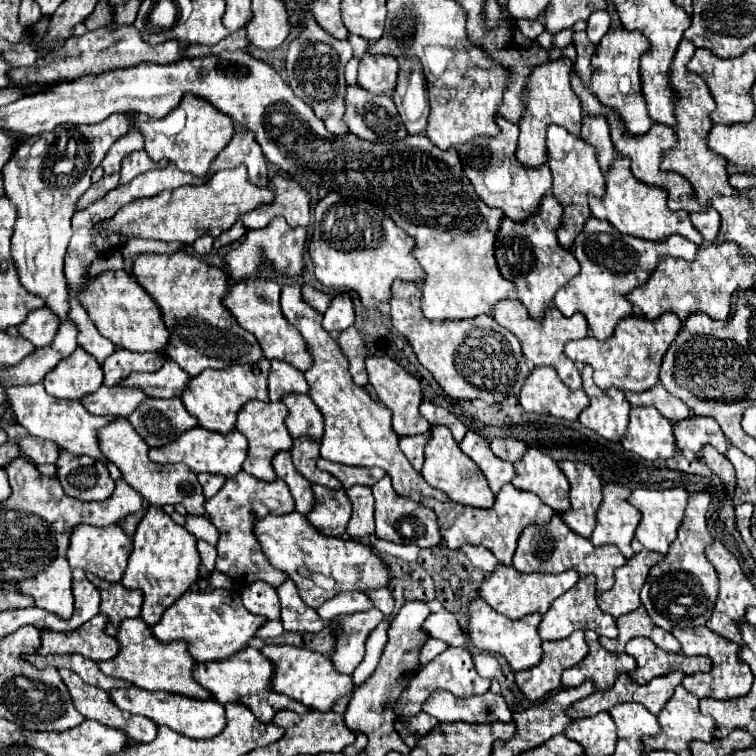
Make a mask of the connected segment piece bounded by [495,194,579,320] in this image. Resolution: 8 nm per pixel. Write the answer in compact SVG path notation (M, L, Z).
M545 194L533 218L525 222L513 222L511 218L503 216L497 232L495 258L497 258L499 272L501 276L509 278L515 284L519 300L529 310L529 316L535 320L543 318L545 308L553 306L555 292L579 272L579 262L573 258L569 250L561 248L555 236L561 216L563 216L563 206L551 194Z

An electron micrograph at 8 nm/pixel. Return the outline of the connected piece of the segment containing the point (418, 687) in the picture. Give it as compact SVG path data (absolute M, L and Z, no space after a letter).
M449 647L445 652L436 656L427 666L423 666L419 670L419 674L411 680L409 688L403 692L403 696L397 700L395 704L395 714L397 716L415 716L421 712L421 706L423 702L435 692L435 690L449 690L453 695L459 696L459 698L471 698L475 694L485 694L489 690L489 684L491 680L487 678L481 678L475 670L475 664L473 664L473 658L469 654L467 648L462 647Z

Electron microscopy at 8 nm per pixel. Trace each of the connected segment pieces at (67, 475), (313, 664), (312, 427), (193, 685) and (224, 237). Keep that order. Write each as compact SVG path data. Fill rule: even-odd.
M59 448L59 458L55 462L57 478L65 490L65 494L83 500L105 500L113 494L115 482L109 476L107 464L101 460L93 460L89 456L65 454Z
M263 646L261 654L271 660L275 672L271 678L271 688L277 694L285 694L297 702L303 702L311 710L329 712L333 702L347 692L351 692L353 682L351 676L341 674L333 668L329 656L311 652L307 648L295 648L295 646Z
M287 394L283 402L289 408L285 424L291 438L309 436L319 440L323 434L323 418L313 400L307 394Z
M141 618L121 622L115 638L119 642L117 656L111 660L99 662L99 668L107 676L123 678L123 680L127 680L133 686L143 688L143 690L165 690L165 692L173 692L173 694L181 694L181 696L189 696L189 698L199 698L199 700L211 698L211 694L193 680L191 672L193 672L195 660L189 656L185 642L161 644L159 640L155 640L151 636L149 626Z
M235 222L225 234L221 234L217 240L221 242L221 244L231 244L231 242L237 242L241 236L245 236L245 226L241 226L241 222Z

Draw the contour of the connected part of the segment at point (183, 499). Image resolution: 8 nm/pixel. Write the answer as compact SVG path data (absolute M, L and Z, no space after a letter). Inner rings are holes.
M117 418L111 424L107 424L103 430L99 430L99 442L101 442L101 452L107 456L109 462L113 462L121 474L123 480L135 488L145 502L149 502L151 506L165 506L165 504L183 504L187 508L189 514L195 516L203 516L209 518L205 514L205 496L201 490L201 484L197 482L197 476L191 474L191 470L185 470L185 466L181 464L169 464L169 466L161 466L149 460L147 452L149 446L145 444L145 440L133 430L133 426L125 420L125 418Z

